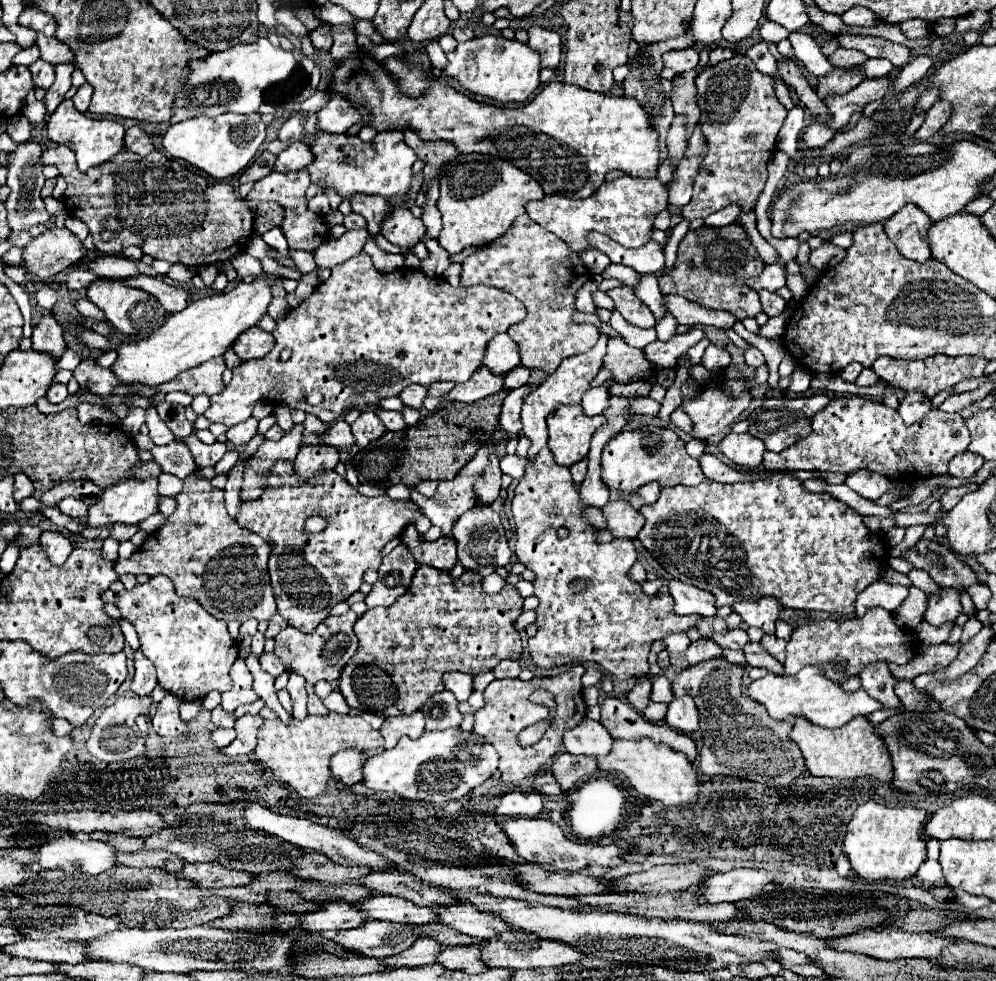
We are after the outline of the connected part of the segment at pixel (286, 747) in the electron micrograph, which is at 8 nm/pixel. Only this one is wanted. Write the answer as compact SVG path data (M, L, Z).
M335 712L329 716L307 716L305 720L293 720L291 724L283 724L281 720L265 720L257 738L257 762L271 768L273 774L295 788L301 798L315 798L325 790L327 780L331 778L329 758L335 752L345 748L371 750L383 744L381 732L373 730L361 716L341 716Z

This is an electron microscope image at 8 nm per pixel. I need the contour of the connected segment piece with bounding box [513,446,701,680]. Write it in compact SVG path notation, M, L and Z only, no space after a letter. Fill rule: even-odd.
M545 446L535 456L535 460L527 462L525 474L519 480L513 496L513 516L517 528L515 556L525 568L535 572L535 596L539 598L537 614L537 634L529 638L529 654L531 660L539 668L557 668L575 662L595 662L601 664L609 674L621 680L643 678L649 674L647 654L655 640L663 640L675 632L687 632L699 624L699 616L677 616L673 610L673 600L669 594L647 596L641 590L641 584L629 578L629 570L637 560L637 550L633 540L617 538L609 544L603 544L595 538L597 528L593 528L583 518L583 504L579 504L577 486L571 480L571 472L565 466L555 464L551 450ZM567 528L569 536L565 540L557 538L557 530ZM573 580L585 580L587 586L579 592L571 588Z

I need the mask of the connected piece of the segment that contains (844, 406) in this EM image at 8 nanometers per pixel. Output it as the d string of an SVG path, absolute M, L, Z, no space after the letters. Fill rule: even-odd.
M843 396L843 398L831 398L831 404L827 404L823 412L817 412L811 418L811 432L803 440L799 440L799 444L791 444L791 448L785 448L779 454L765 452L761 464L765 470L821 470L821 472L843 472L843 474L851 474L857 470L871 470L883 474L893 482L899 480L905 482L909 478L917 480L917 478L945 474L951 458L965 452L969 442L971 442L969 430L959 414L931 410L919 424L905 426L899 412L887 408L879 400L865 398L865 396Z

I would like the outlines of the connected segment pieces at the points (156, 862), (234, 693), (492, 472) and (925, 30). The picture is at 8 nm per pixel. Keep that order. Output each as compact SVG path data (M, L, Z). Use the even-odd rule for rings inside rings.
M135 852L135 854L117 854L117 864L121 866L153 866L153 868L163 868L165 872L177 872L185 864L171 852Z
M237 660L231 668L231 680L233 680L233 688L225 694L221 694L221 706L227 712L235 712L237 706L241 704L249 704L255 702L259 696L253 690L253 676L247 670L243 660Z
M491 452L489 466L481 472L479 480L475 482L475 494L483 504L491 504L501 490L501 468L499 468L499 458L497 452Z
M905 20L899 26L907 38L923 38L933 32L933 24L927 24L925 20Z

